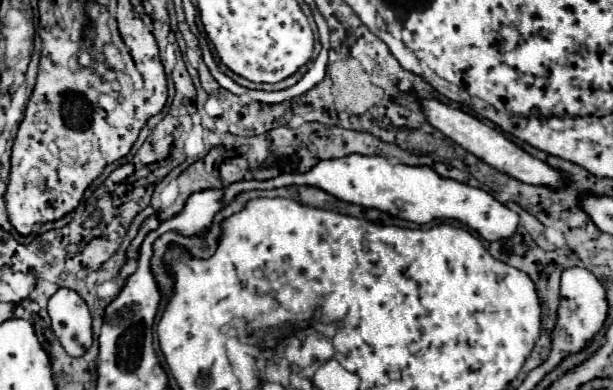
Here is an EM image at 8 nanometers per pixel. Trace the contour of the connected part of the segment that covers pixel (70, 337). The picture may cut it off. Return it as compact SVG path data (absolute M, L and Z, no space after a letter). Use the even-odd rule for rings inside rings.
M60 289L50 297L48 313L52 319L52 331L68 355L84 355L92 345L92 317L84 299L72 289Z

